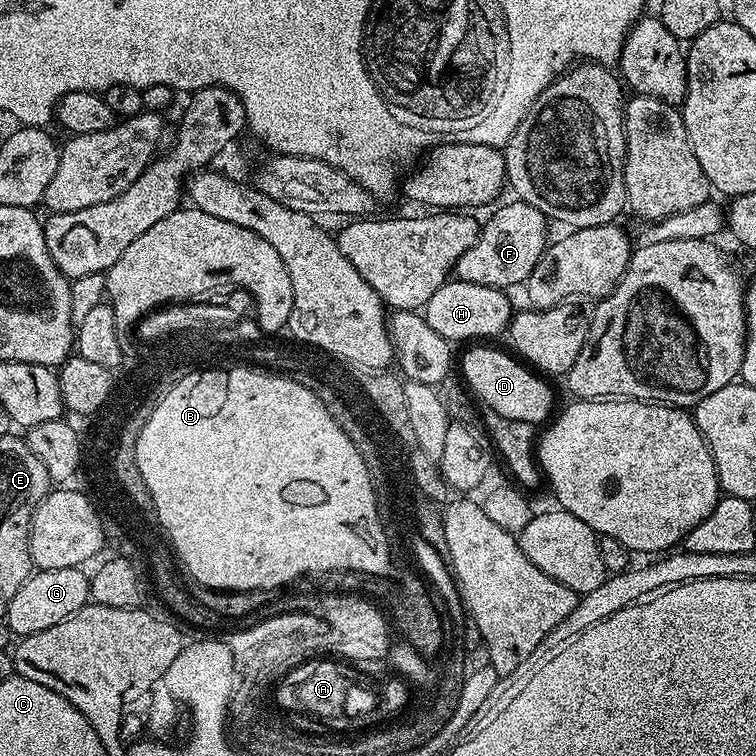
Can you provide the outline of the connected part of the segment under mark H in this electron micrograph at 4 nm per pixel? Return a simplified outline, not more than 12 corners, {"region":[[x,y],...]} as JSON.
{"region":[[449,279],[422,309],[449,342],[496,336],[514,307],[502,288]]}

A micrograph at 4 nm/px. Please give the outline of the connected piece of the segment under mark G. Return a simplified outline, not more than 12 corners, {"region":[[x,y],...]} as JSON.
{"region":[[83,567],[42,568],[10,598],[16,638],[50,630],[90,602]]}

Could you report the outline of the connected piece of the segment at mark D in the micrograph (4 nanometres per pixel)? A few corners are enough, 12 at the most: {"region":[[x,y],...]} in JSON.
{"region":[[469,347],[464,380],[484,408],[543,425],[549,381],[507,351]]}

